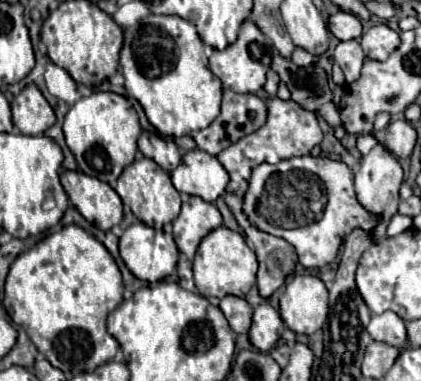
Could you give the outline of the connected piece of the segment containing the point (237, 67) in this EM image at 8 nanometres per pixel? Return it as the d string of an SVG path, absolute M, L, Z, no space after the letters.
M246 19L240 27L236 43L228 45L224 51L214 49L214 53L210 55L210 69L222 81L222 85L230 87L232 91L256 93L266 83L266 71L268 71L270 61L272 61L270 47L272 47L272 43L268 41L268 37L264 37L264 33L258 29L258 25L250 19Z

